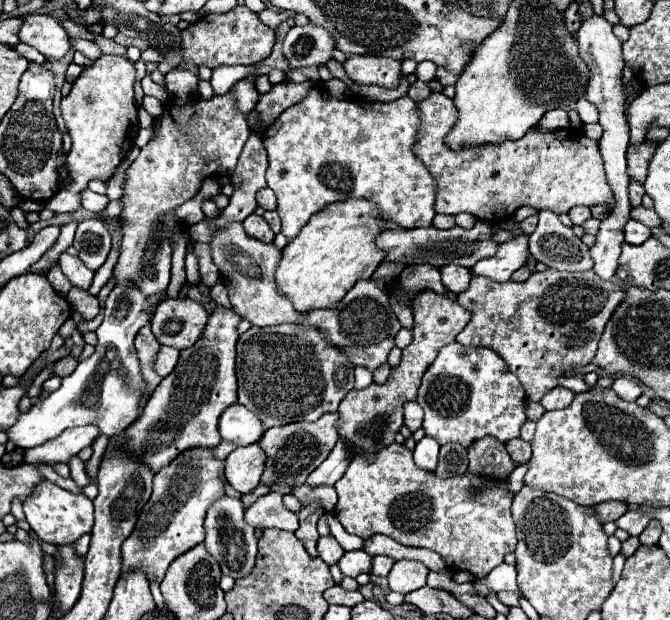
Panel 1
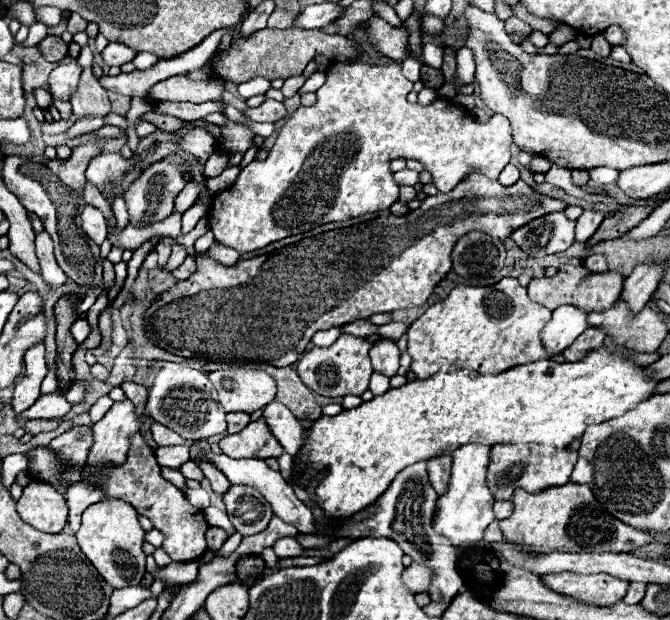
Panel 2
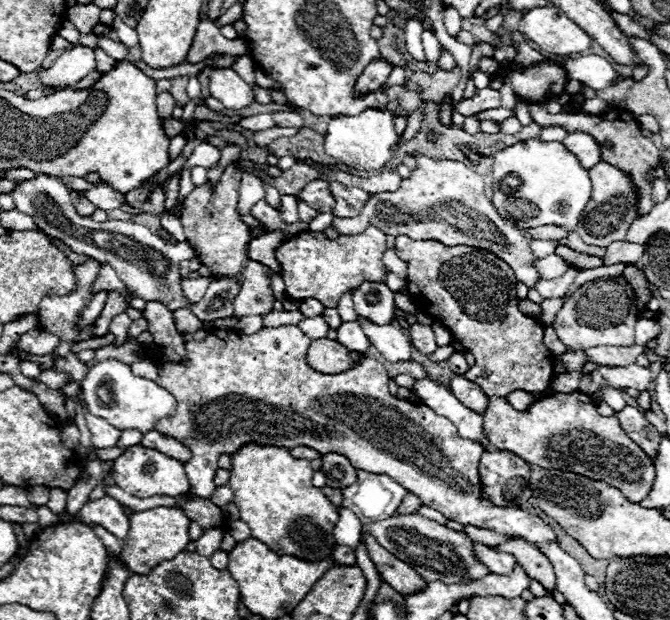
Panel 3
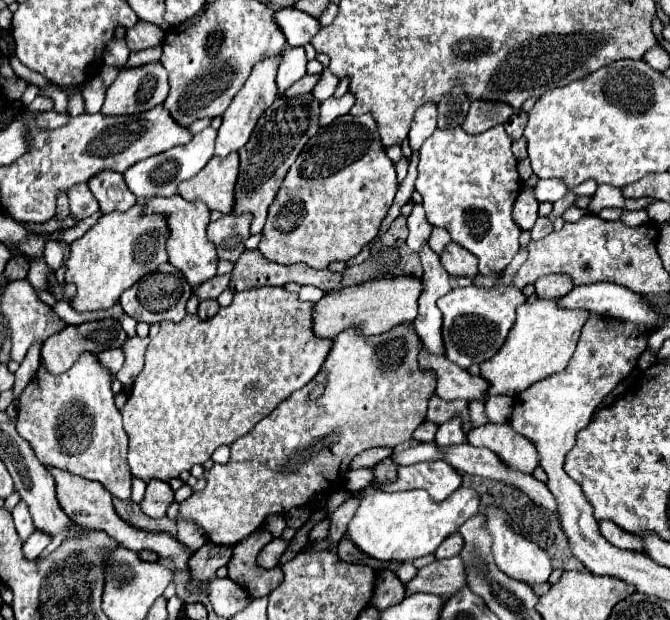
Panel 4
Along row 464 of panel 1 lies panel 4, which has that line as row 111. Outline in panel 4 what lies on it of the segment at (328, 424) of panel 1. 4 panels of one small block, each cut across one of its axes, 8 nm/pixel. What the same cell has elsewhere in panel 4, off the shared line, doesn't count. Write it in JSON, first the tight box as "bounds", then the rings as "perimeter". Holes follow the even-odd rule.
{"bounds":[232,94,320,234],"perimeter":[[[312,94],[296,96],[292,100],[284,100],[282,96],[278,96],[274,104],[260,116],[248,144],[238,152],[240,172],[234,192],[232,214],[252,214],[250,234],[262,232],[268,206],[276,198],[276,192],[288,168],[294,164],[296,154],[300,154],[304,144],[318,132],[318,112],[320,112],[320,102],[314,100]]]}

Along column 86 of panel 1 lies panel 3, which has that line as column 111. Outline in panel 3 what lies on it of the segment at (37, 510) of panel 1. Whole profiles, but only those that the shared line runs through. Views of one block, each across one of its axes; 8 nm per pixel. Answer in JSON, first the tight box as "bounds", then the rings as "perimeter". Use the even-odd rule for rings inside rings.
{"bounds":[80,496,130,540],"perimeter":[[[104,496],[96,502],[86,502],[80,508],[80,516],[84,518],[84,522],[104,526],[110,534],[114,534],[120,540],[126,538],[130,528],[130,520],[128,516],[124,516],[120,502],[110,496]]]}

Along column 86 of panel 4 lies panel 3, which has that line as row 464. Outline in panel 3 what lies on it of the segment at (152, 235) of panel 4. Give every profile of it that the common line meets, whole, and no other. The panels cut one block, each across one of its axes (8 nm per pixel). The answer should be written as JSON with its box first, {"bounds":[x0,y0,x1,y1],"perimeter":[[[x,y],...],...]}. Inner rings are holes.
{"bounds":[228,444,338,560],"perimeter":[[[244,444],[238,452],[230,454],[230,460],[232,460],[232,468],[230,468],[228,486],[234,492],[232,502],[240,510],[240,520],[244,520],[250,526],[252,538],[268,544],[278,554],[290,554],[304,560],[322,560],[324,556],[330,556],[332,548],[336,546],[332,538],[332,530],[338,522],[338,510],[322,494],[322,490],[312,484],[314,470],[310,466],[310,460],[292,458],[286,448],[260,446],[260,444]]]}

